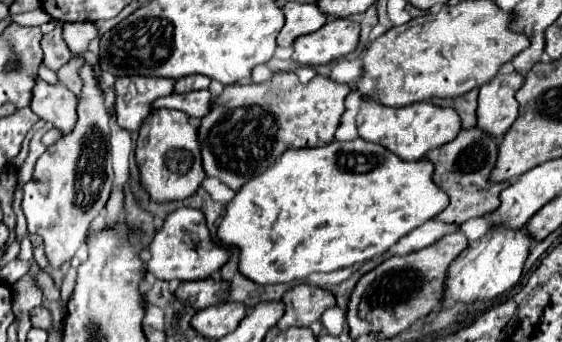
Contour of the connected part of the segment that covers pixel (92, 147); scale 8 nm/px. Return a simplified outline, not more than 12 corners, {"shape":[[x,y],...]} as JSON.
{"shape":[[92,66],[74,132],[24,186],[28,230],[56,268],[86,242],[114,170]]}

